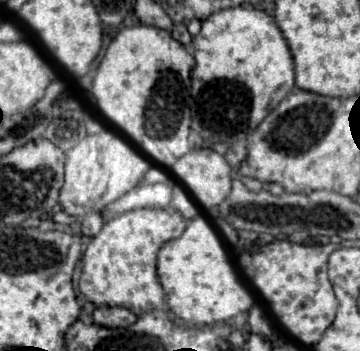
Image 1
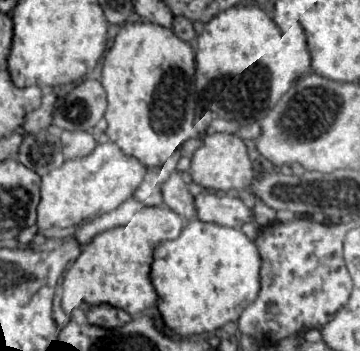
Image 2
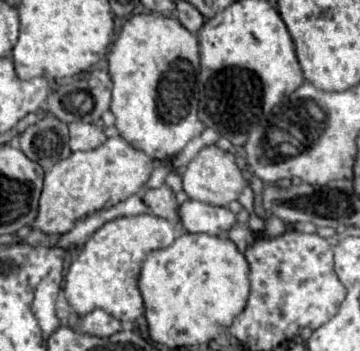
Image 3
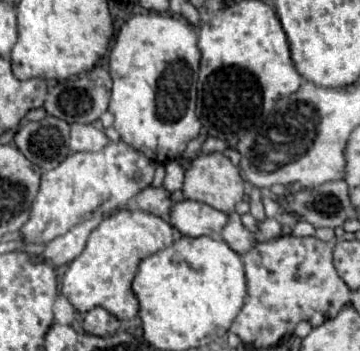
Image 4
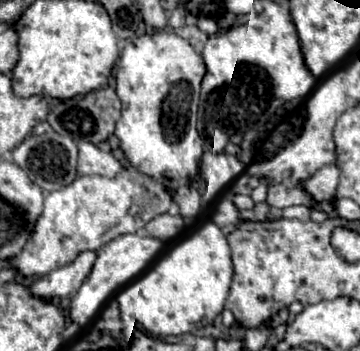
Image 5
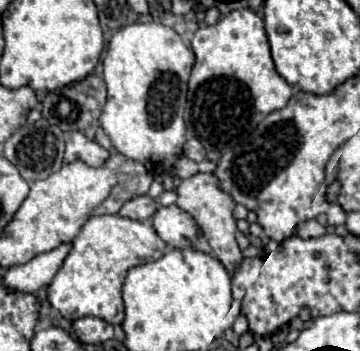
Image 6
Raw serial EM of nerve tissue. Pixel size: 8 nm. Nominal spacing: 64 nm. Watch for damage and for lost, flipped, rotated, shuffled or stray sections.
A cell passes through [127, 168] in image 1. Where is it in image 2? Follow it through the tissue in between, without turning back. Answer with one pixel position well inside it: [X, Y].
[86, 186]

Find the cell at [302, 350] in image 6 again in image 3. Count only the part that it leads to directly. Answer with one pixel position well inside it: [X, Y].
[350, 341]

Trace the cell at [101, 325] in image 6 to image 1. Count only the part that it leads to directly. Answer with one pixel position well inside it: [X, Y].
[112, 317]

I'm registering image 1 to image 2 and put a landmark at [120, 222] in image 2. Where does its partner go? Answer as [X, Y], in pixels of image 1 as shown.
[135, 205]

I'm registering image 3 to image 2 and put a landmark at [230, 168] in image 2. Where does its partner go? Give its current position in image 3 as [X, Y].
[223, 177]

